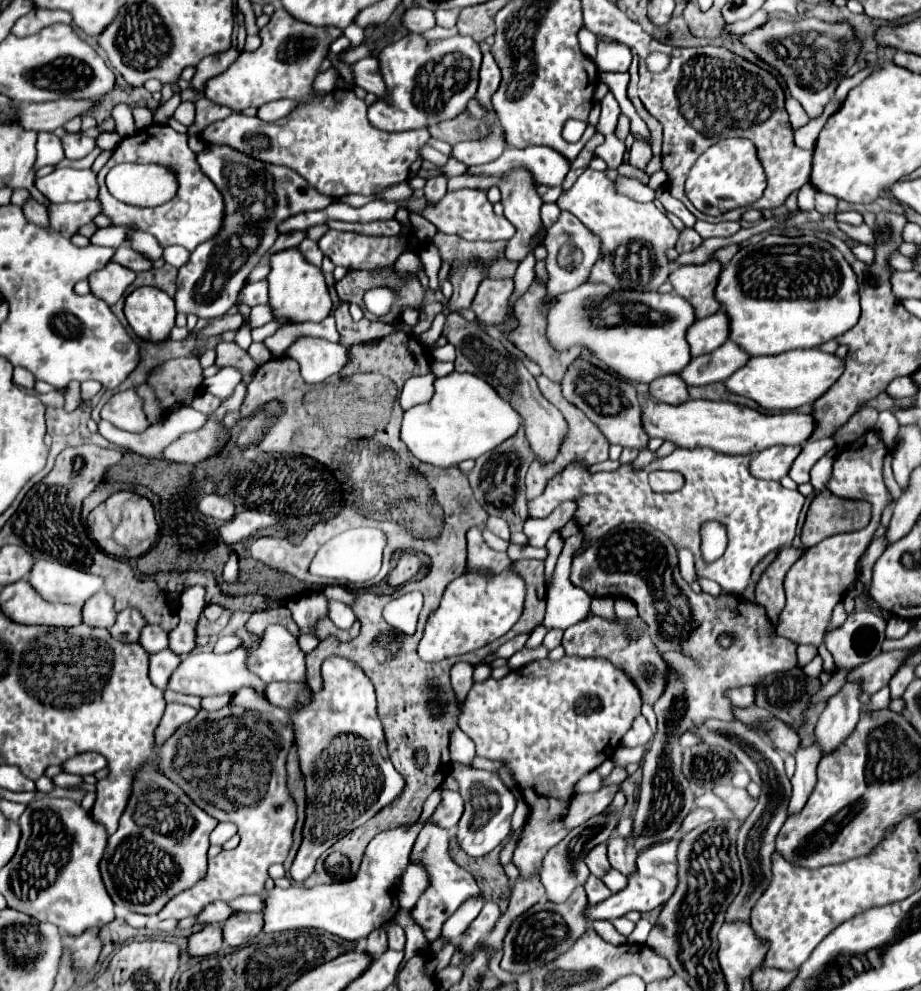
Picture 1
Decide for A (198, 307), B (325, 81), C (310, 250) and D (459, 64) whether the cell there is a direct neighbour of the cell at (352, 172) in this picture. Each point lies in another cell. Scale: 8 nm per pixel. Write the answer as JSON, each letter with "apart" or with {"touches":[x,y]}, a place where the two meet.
{"A":{"touches":[276,165]},"B":{"touches":[314,89]},"C":"apart","D":{"touches":[387,130]}}

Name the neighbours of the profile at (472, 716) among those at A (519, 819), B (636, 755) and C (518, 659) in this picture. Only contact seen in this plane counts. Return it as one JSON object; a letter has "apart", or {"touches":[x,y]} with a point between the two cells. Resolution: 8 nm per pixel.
{"A":{"touches":[528,813]},"B":{"touches":[615,749]},"C":{"touches":[529,663]}}

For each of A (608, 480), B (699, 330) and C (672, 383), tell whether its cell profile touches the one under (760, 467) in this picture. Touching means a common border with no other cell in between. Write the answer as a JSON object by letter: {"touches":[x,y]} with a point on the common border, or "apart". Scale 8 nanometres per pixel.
{"A":{"touches":[758,477]},"B":"apart","C":"apart"}

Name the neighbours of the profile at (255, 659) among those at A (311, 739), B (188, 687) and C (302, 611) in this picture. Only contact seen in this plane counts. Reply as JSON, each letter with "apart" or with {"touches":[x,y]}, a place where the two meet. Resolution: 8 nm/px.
{"A":{"touches":[285,681]},"B":{"touches":[252,671]},"C":{"touches":[299,645]}}

